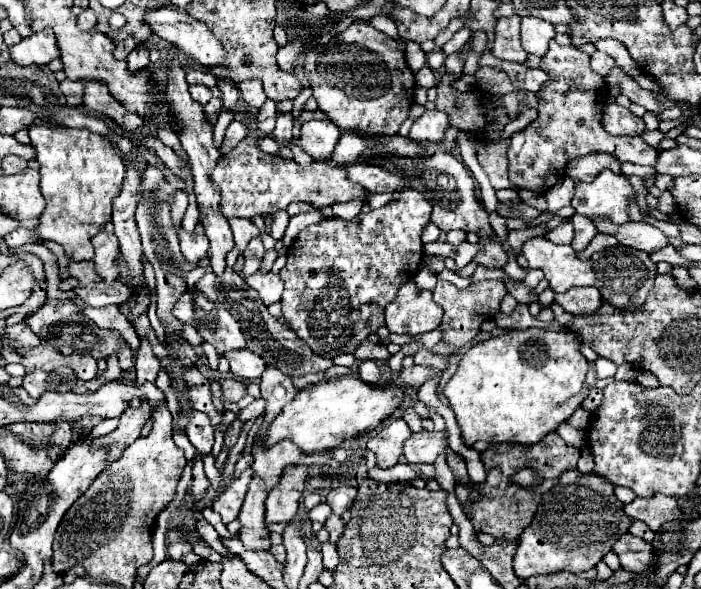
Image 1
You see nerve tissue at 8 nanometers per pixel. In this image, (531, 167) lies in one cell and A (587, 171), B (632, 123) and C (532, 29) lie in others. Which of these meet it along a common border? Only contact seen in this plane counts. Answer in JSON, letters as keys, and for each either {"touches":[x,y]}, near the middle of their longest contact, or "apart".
{"A":{"touches":[592,153]},"B":{"touches":[608,131]},"C":{"touches":[547,48]}}

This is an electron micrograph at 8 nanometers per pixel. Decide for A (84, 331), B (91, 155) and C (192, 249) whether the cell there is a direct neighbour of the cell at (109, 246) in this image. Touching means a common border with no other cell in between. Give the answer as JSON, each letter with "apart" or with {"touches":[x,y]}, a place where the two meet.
{"A":"apart","B":{"touches":[91,243]},"C":"apart"}

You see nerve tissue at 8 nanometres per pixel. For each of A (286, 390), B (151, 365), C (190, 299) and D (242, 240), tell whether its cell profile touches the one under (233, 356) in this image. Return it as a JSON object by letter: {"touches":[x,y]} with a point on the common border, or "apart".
{"A":{"touches":[263,372]},"B":"apart","C":{"touches":[234,348]},"D":"apart"}

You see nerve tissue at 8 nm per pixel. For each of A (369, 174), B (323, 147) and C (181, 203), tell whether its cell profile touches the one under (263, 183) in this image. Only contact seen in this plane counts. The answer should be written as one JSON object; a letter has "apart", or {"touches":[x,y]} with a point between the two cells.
{"A":{"touches":[351,182]},"B":{"touches":[321,161]},"C":"apart"}

